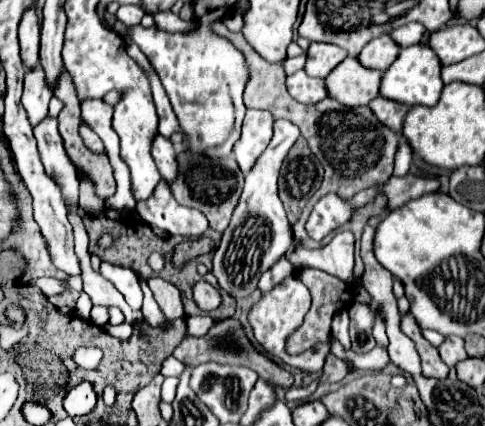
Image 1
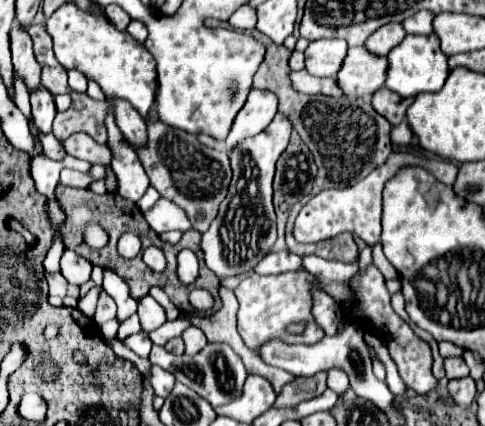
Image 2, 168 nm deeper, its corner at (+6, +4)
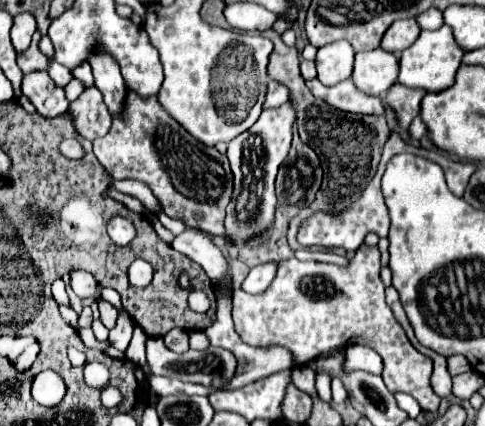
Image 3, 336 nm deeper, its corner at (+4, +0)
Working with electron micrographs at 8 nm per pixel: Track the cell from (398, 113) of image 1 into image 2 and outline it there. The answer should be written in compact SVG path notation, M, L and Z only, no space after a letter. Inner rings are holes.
M382 87L380 91L376 91L376 93L372 95L372 107L374 107L384 119L388 119L390 125L402 123L402 119L404 119L404 115L406 115L406 109L410 107L412 101L414 101L414 99L410 99L410 97L404 99L404 97L400 97L398 93L388 91L386 87Z

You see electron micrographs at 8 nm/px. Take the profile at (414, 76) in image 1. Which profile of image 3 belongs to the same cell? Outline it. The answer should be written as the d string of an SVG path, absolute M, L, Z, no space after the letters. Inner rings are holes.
M448 25L436 31L422 31L420 37L400 55L400 75L398 81L412 89L426 89L426 91L444 91L452 87L456 71L462 63L464 49L452 39L452 29Z

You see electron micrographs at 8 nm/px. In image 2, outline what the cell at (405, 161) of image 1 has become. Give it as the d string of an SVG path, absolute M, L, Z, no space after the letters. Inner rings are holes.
M402 121L400 125L396 125L396 127L392 129L392 143L394 143L396 147L410 143L410 139L412 139L412 131L410 131L410 127L408 127L406 121Z

